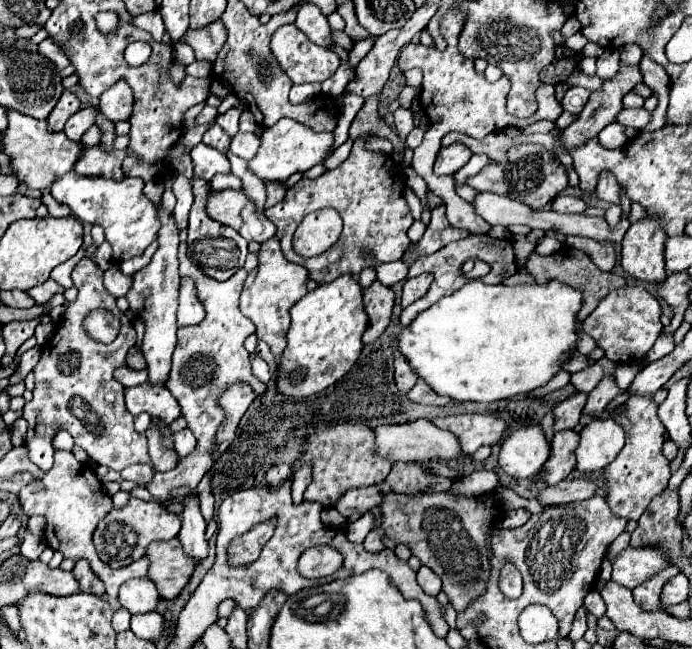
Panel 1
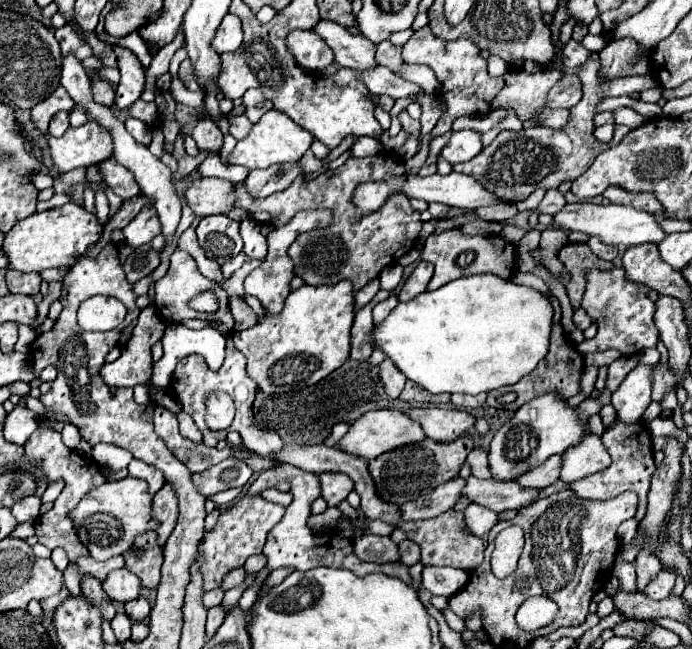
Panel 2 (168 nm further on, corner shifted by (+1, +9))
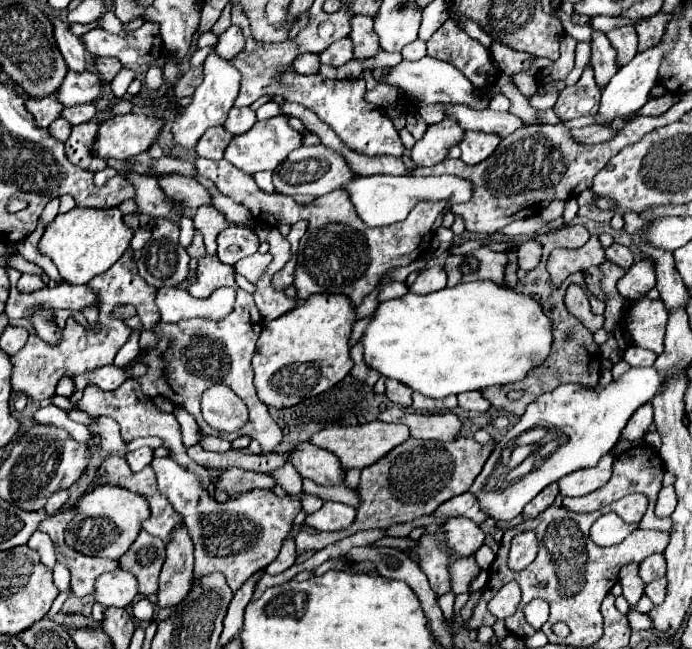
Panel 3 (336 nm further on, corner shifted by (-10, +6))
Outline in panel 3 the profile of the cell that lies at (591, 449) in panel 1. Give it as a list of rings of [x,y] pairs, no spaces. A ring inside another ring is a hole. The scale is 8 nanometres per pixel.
[[[603,455],[603,459],[595,467],[575,471],[573,475],[565,475],[557,483],[559,493],[563,497],[581,497],[595,491],[597,487],[603,487],[611,479],[611,463],[613,455]]]

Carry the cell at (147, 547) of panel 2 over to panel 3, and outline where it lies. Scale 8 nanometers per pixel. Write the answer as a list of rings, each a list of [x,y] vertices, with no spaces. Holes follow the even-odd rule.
[[[141,531],[119,559],[119,567],[133,573],[137,579],[139,595],[155,595],[157,593],[157,577],[165,563],[165,543],[147,531]]]

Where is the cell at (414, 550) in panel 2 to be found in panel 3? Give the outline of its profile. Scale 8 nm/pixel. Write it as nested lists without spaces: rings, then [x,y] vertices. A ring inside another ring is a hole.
[[[453,592],[446,593],[445,595],[438,598],[438,604],[444,617],[448,620],[449,623],[454,623],[454,601],[455,594]]]

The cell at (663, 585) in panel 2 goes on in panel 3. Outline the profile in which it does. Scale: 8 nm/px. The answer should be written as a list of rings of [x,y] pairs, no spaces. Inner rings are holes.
[[[663,577],[663,579],[655,579],[655,581],[651,581],[651,583],[645,585],[645,595],[647,595],[655,605],[659,605],[659,603],[663,603],[663,599],[665,599],[665,589],[667,589],[667,579],[665,579],[665,577]]]

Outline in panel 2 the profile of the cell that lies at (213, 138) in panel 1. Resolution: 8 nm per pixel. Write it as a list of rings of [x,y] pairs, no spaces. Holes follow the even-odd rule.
[[[200,120],[192,128],[190,136],[196,140],[200,150],[220,150],[220,146],[222,146],[222,132],[210,120]]]

